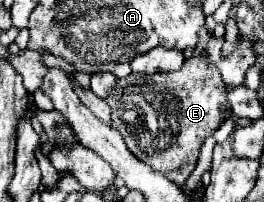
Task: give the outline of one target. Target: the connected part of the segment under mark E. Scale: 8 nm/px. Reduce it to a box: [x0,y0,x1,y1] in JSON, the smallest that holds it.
[105,16,229,186]

